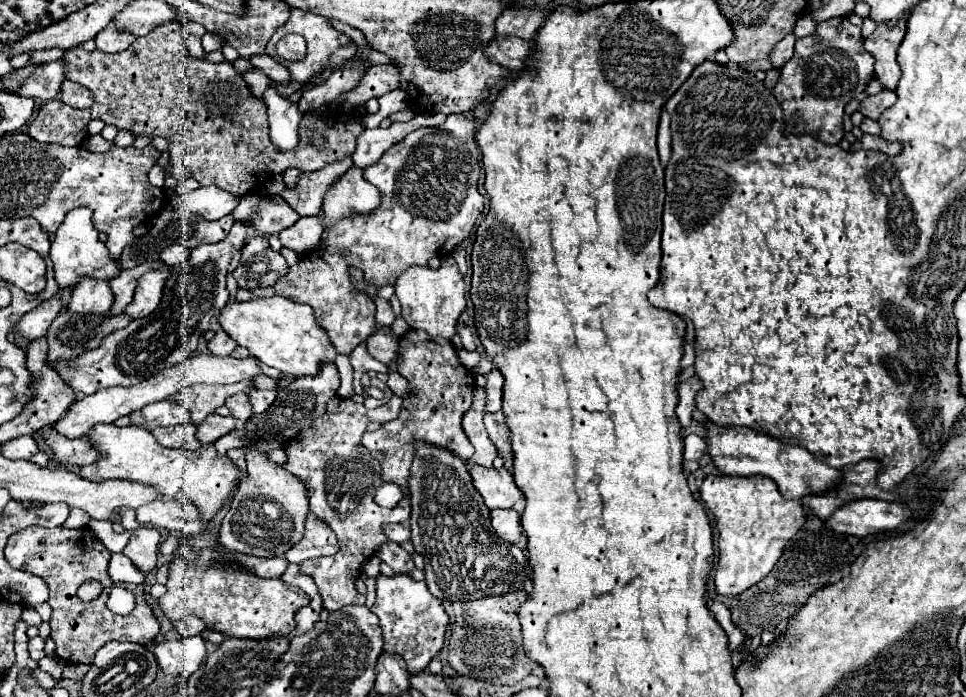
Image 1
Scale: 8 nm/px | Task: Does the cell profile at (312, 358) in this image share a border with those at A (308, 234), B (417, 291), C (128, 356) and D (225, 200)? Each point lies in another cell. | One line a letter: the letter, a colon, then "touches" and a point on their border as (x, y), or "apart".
A: apart
B: apart
C: touches (222, 308)
D: apart

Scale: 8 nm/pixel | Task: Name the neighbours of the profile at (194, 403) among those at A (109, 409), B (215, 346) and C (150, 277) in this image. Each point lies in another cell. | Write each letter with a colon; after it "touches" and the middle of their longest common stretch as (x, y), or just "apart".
A: touches (210, 384)
B: apart
C: apart

